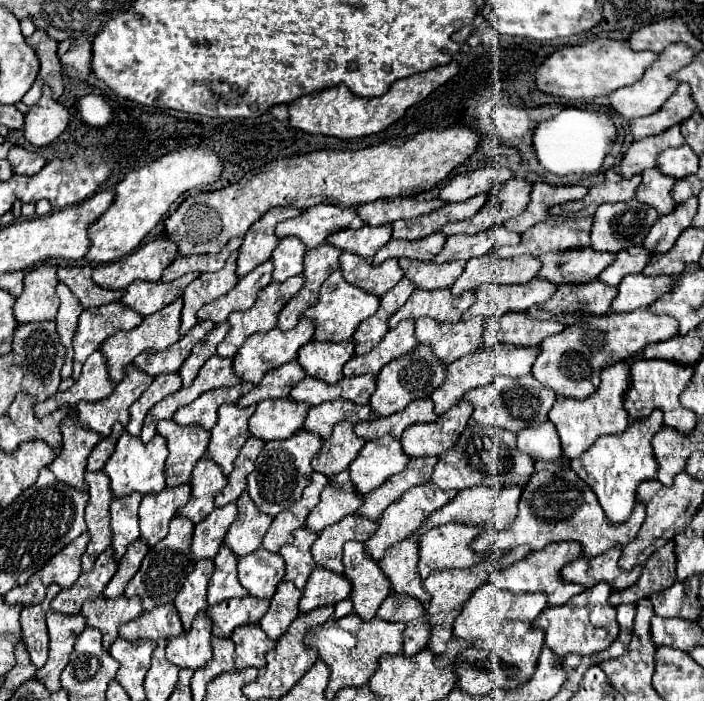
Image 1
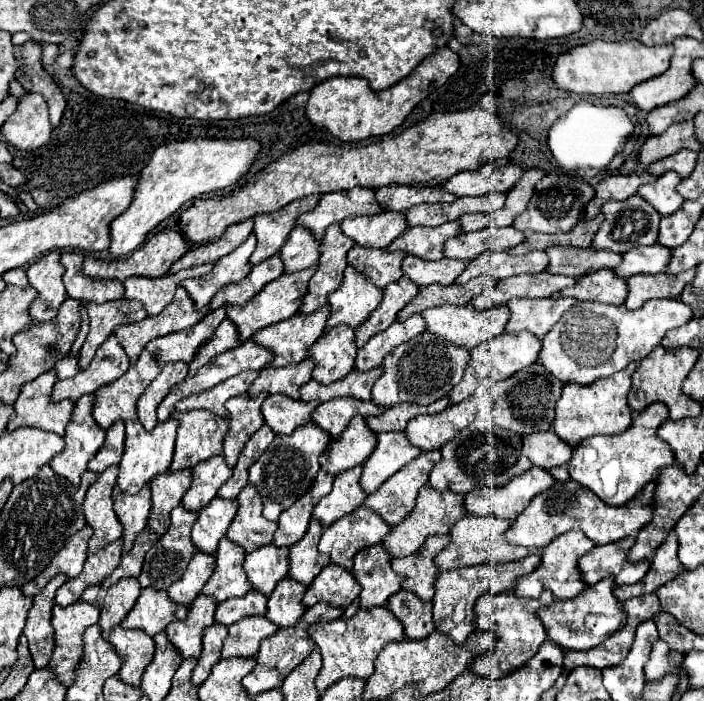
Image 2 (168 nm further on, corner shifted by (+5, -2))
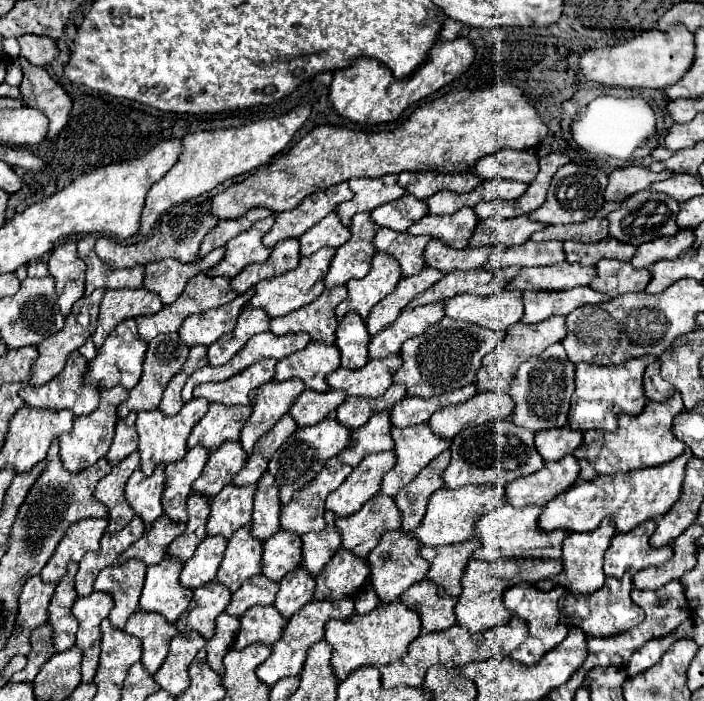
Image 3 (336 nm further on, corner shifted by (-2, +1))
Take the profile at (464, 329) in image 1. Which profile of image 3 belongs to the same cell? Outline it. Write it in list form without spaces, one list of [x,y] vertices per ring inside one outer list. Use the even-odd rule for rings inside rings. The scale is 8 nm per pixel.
[[[500,290],[486,298],[458,294],[444,302],[444,312],[448,318],[454,320],[464,320],[470,324],[478,324],[482,328],[506,332],[506,328],[520,322],[524,314],[522,292]]]

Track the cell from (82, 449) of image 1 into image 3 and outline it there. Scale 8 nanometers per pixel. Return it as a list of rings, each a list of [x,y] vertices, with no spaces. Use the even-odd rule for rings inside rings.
[[[114,386],[110,390],[102,390],[100,392],[100,404],[98,408],[88,414],[88,416],[78,416],[74,420],[74,428],[70,434],[62,434],[60,436],[60,460],[62,460],[62,466],[76,474],[76,472],[82,472],[86,470],[88,466],[92,466],[96,460],[104,458],[108,454],[108,446],[112,442],[112,436],[114,436],[114,426],[116,426],[116,406],[120,402],[124,402],[128,398],[128,390],[122,388],[122,386]]]

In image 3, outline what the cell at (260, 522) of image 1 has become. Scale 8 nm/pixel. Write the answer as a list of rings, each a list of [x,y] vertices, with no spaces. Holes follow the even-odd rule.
[[[268,472],[262,474],[262,478],[256,484],[254,494],[254,514],[250,532],[256,540],[264,542],[272,536],[272,532],[280,530],[280,500],[278,500],[278,486],[274,482],[274,476]]]

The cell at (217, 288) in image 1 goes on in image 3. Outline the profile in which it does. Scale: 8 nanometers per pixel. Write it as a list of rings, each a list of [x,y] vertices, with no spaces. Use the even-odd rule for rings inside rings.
[[[274,216],[254,224],[250,230],[238,234],[234,240],[230,240],[226,244],[226,254],[224,254],[222,262],[218,266],[210,268],[206,272],[206,276],[232,278],[232,276],[238,276],[250,264],[266,262],[266,258],[270,256],[270,248],[266,248],[262,244],[262,236],[272,228],[272,224],[274,224]]]

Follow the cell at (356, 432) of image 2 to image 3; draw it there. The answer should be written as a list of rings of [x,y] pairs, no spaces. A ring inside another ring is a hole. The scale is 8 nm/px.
[[[386,410],[376,412],[364,426],[352,430],[350,444],[342,454],[338,454],[338,458],[348,466],[358,466],[360,460],[372,452],[392,450],[394,442],[390,436],[390,428],[390,414]]]

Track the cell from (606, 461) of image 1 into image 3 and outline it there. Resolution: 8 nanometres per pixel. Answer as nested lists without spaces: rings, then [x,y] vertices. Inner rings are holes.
[[[674,394],[666,402],[648,402],[640,416],[620,416],[618,432],[598,432],[598,430],[584,432],[584,440],[580,448],[576,448],[574,456],[586,458],[602,476],[666,464],[674,460],[678,454],[682,454],[686,448],[682,440],[678,440],[672,432],[672,420],[682,410],[684,404],[680,394]]]

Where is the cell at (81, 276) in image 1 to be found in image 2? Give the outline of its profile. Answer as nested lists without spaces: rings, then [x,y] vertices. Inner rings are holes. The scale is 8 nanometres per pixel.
[[[67,251],[61,255],[61,263],[65,265],[65,289],[67,297],[105,303],[123,297],[123,283],[119,279],[93,279],[83,275],[83,255],[79,251]]]

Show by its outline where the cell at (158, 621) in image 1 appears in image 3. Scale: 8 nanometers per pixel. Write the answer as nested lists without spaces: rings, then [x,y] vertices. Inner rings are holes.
[[[170,558],[150,566],[138,610],[162,614],[170,624],[174,624],[192,600],[192,590],[182,588],[178,582],[180,572],[182,564]]]

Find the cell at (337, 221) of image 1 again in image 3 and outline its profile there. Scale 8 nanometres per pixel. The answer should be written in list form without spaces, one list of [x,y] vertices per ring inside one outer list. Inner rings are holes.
[[[388,174],[382,178],[352,178],[348,180],[354,198],[346,204],[338,204],[336,214],[344,226],[350,224],[352,216],[358,212],[372,212],[376,206],[392,202],[404,196],[404,188],[398,186],[398,176]]]

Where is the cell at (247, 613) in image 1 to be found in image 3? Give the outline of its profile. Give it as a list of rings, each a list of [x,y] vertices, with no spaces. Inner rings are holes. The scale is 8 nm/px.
[[[258,574],[250,582],[242,584],[242,588],[238,588],[238,592],[232,594],[232,602],[228,604],[226,614],[240,618],[252,606],[270,606],[276,598],[276,592],[278,592],[278,584],[270,582],[266,576]]]

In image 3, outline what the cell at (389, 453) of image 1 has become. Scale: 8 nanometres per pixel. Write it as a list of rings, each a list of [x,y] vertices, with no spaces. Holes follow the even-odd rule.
[[[428,424],[392,428],[394,456],[396,464],[386,476],[382,476],[380,494],[394,496],[402,486],[406,486],[434,456],[450,446],[450,440],[438,438]]]

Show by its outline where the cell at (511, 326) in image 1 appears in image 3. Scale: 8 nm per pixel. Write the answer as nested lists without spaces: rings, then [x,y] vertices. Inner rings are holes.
[[[578,286],[562,292],[524,292],[524,316],[520,322],[538,324],[550,316],[568,316],[574,308],[600,304],[606,300],[606,294],[600,294],[590,286]]]

